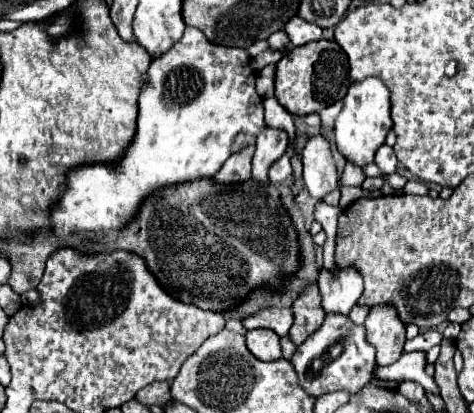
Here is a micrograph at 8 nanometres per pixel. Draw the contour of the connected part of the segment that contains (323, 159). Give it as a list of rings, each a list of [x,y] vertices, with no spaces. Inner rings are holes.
[[[322,135],[308,139],[302,149],[304,163],[304,185],[308,193],[320,201],[326,193],[338,189],[338,173],[330,155],[330,143]]]

